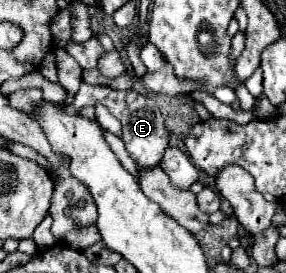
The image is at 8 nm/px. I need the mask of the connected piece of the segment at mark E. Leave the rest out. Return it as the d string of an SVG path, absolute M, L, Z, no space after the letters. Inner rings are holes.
M82 84L76 100L72 106L66 106L68 112L78 114L78 108L82 106L94 106L94 104L102 104L110 110L110 114L114 114L120 122L122 122L122 140L126 144L126 150L130 152L132 160L138 166L158 166L164 150L168 146L168 130L164 126L164 116L156 104L156 100L152 96L146 94L136 94L132 90L112 90L108 86L90 86L90 84Z

